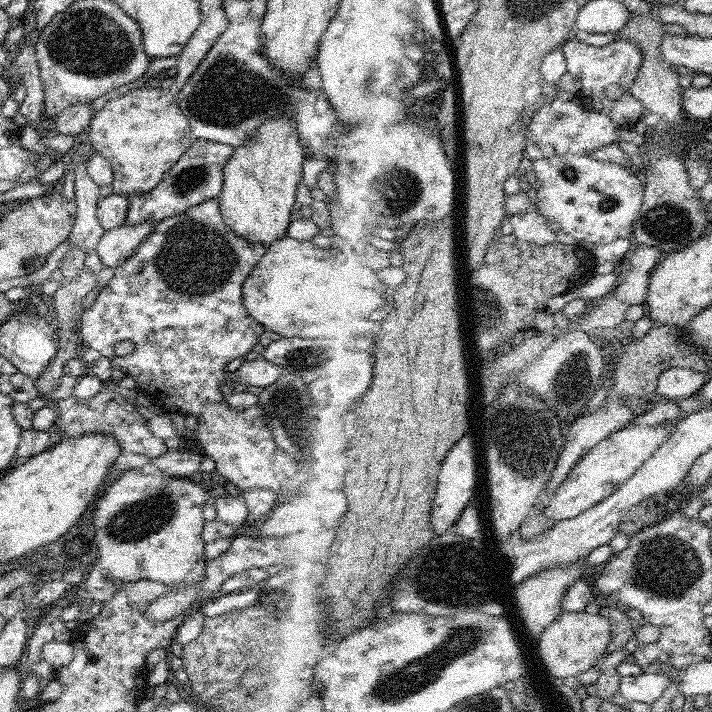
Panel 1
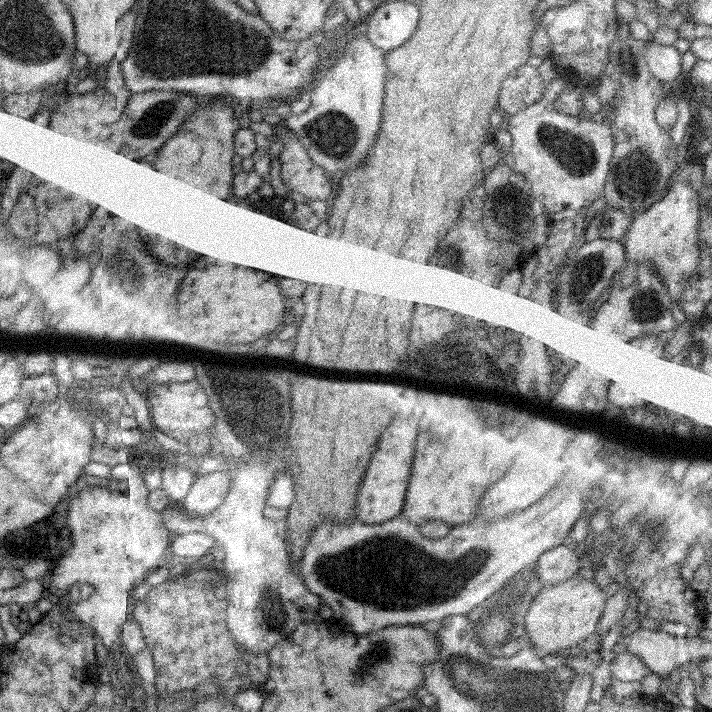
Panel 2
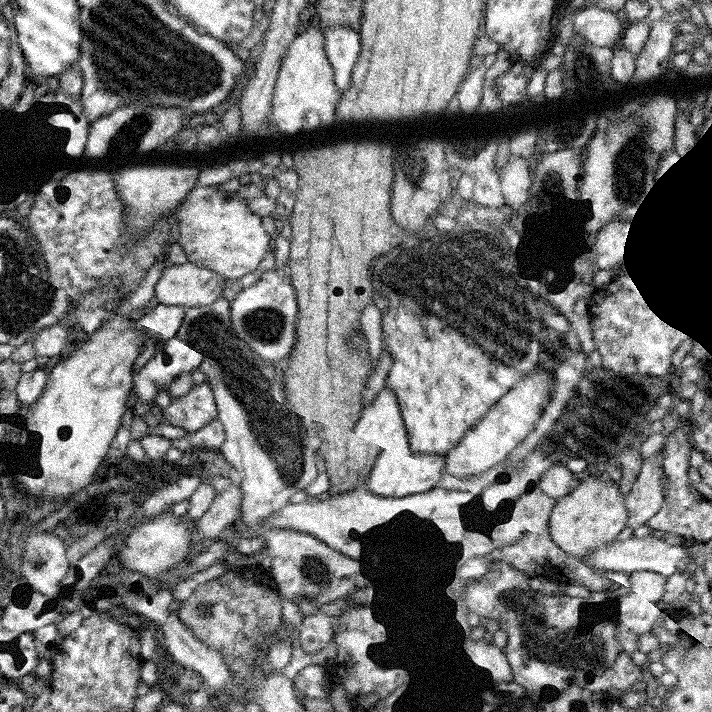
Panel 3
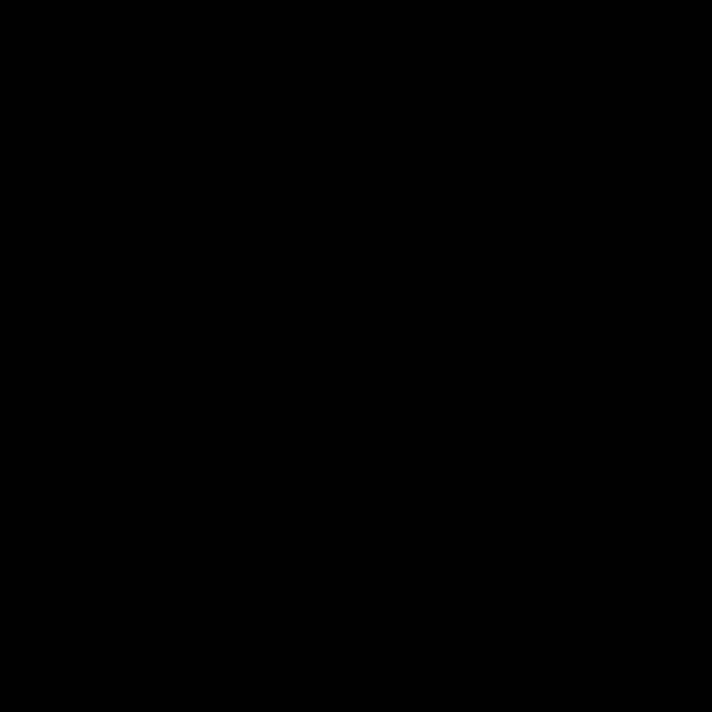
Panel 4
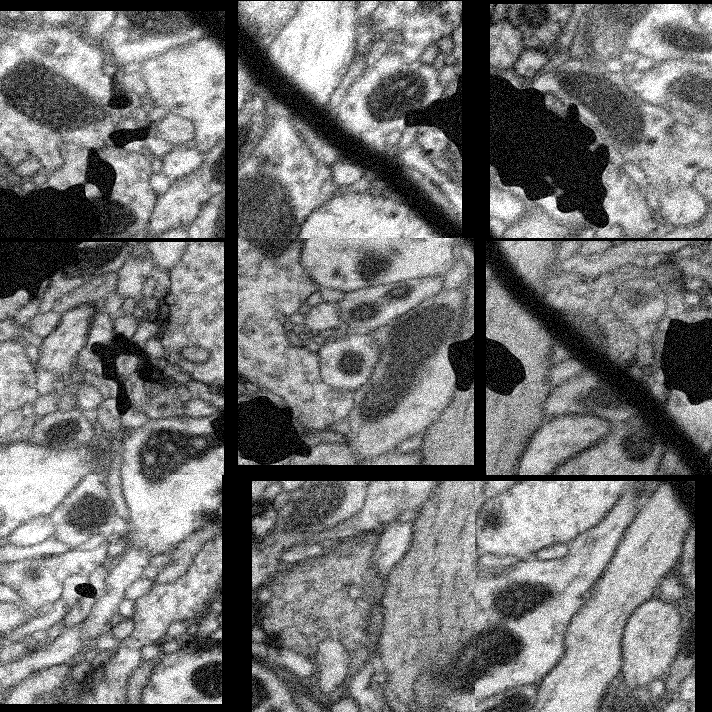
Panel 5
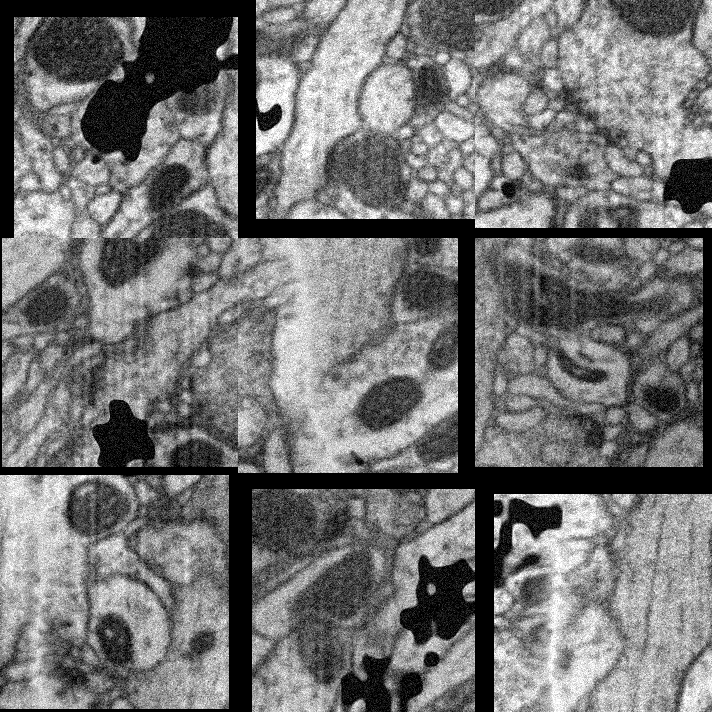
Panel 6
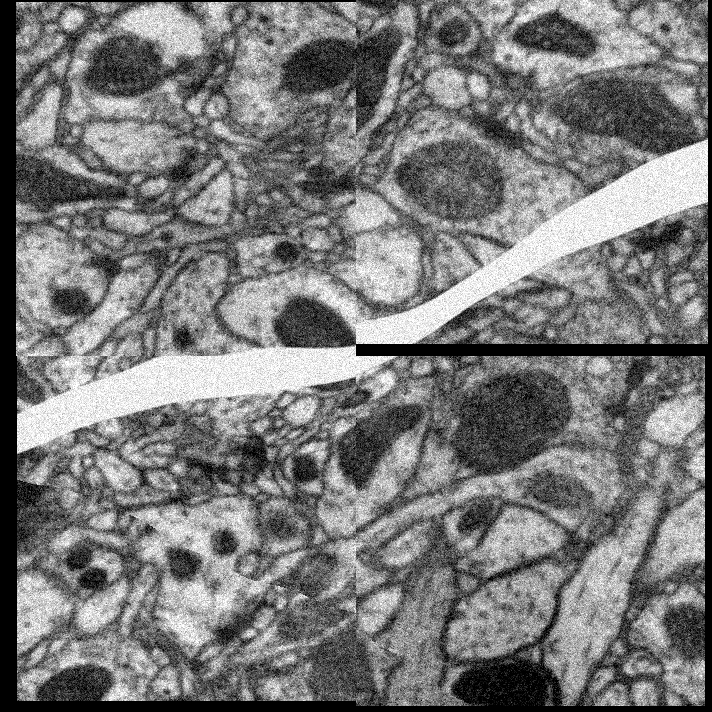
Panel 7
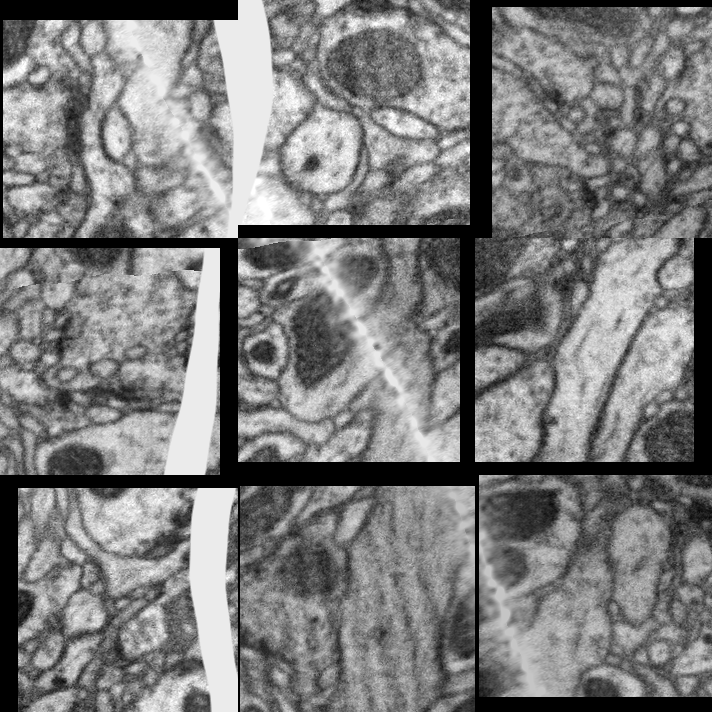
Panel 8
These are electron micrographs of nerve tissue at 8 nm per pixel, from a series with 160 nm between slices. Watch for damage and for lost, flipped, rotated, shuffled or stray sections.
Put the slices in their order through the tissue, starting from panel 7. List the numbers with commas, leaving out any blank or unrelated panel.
7, 8, 5, 6, 1, 2, 3

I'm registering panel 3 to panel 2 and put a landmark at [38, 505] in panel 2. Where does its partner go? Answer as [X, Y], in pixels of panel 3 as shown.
[68, 485]

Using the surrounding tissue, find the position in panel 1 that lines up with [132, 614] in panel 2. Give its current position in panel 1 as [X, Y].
[181, 646]

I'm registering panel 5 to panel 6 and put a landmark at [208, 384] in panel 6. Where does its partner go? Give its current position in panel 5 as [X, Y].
[275, 620]

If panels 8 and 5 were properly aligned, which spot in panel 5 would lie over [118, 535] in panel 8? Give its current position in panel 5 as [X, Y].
[155, 507]

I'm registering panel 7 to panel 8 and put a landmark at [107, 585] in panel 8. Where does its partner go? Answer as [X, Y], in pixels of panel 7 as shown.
[172, 674]

